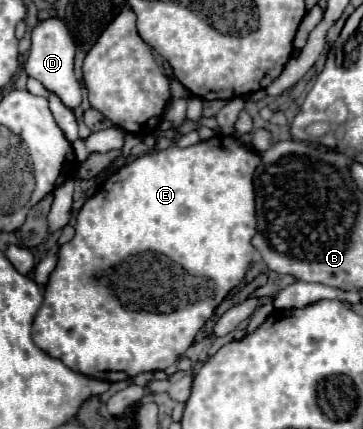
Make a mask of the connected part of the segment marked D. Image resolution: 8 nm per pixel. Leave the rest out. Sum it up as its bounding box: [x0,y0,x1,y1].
[25,18,81,108]

